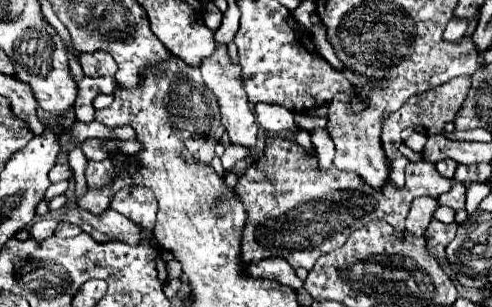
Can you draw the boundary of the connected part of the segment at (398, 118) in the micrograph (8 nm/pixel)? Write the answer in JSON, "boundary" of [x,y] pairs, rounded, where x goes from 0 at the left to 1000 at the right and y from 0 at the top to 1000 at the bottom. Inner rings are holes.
{"boundary":[[[925,251],[925,264],[909,264],[909,277],[892,277],[892,290],[872,290],[868,303],[835,316],[811,362],[803,362],[795,381],[787,381],[778,407],[778,485],[787,498],[787,518],[795,531],[795,596],[799,609],[819,609],[823,603],[823,544],[831,518],[811,492],[815,472],[815,427],[827,414],[876,414],[876,433],[896,433],[900,407],[909,394],[921,394],[929,362],[937,355],[949,303],[957,290],[957,251]]]}

